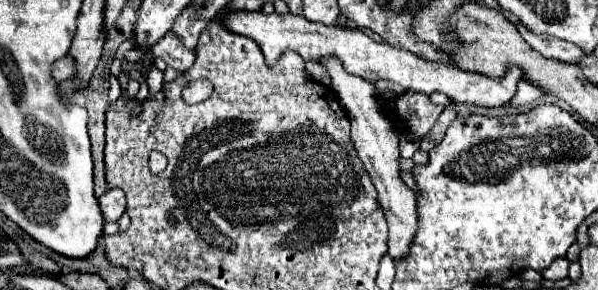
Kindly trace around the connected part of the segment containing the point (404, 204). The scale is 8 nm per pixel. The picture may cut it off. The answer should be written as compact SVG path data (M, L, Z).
M327 58L321 62L333 80L333 92L343 104L349 120L351 120L351 142L355 144L357 156L363 162L367 174L371 176L375 188L377 188L377 198L383 208L385 220L389 224L389 256L391 258L403 258L407 254L409 242L415 234L415 222L417 222L417 212L415 212L415 194L411 188L403 184L399 178L399 130L395 128L393 122L381 112L381 106L377 102L377 88L373 84L367 84L363 78L353 76L343 70L341 62L335 58Z

